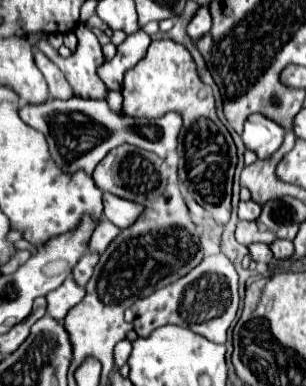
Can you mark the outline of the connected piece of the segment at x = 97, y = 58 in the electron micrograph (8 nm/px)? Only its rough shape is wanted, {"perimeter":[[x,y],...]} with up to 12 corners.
{"perimeter":[[74,29],[78,47],[60,57],[48,39],[38,49],[60,67],[76,95],[104,99],[108,87],[96,75],[104,55],[96,35]]}

